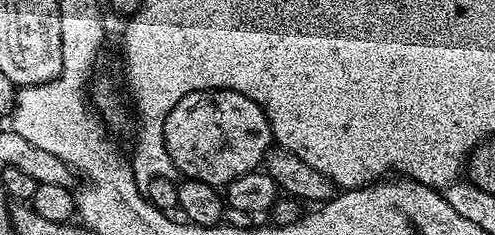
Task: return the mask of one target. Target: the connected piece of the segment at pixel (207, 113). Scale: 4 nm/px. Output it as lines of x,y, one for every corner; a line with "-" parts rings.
228,89
193,91
163,121
161,145
184,178
225,187
231,180
258,170
272,148
267,116
253,99

